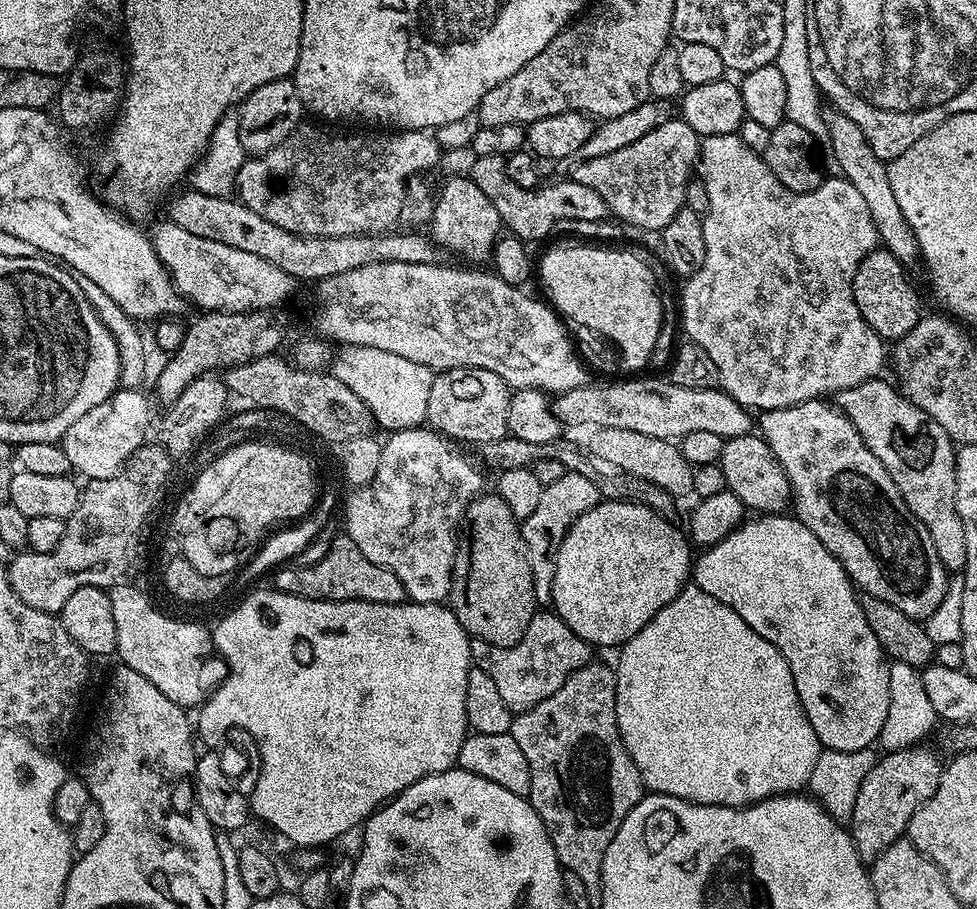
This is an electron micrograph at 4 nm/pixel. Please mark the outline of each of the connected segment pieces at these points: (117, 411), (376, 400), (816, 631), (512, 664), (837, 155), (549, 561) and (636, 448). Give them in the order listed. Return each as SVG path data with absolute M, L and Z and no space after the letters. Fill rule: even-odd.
M135 388L117 390L106 402L94 406L94 410L86 410L78 422L70 425L58 443L66 450L73 473L81 472L83 479L90 481L114 478L114 474L123 470L124 457L132 457L132 448L137 448L141 434L147 432L147 423L154 419L152 404L142 393Z
M344 346L335 353L330 365L331 375L338 378L338 382L346 382L362 402L372 411L375 423L380 424L387 430L399 430L402 428L414 428L423 425L428 418L428 407L430 406L430 386L434 375L433 369L424 364L410 362L410 358L401 358L398 354L386 354L382 350L373 348L358 348L355 346Z
M756 514L716 545L705 547L695 557L690 573L694 584L725 603L745 619L746 626L775 646L794 674L798 698L818 734L821 745L830 750L862 750L878 741L890 708L889 661L874 630L863 614L857 589L846 570L818 542L818 538L792 514Z
M538 610L534 618L530 618L530 626L526 626L526 634L514 646L503 648L487 644L478 639L472 640L473 665L482 670L494 682L502 702L506 702L508 709L519 714L538 706L550 694L562 690L562 682L570 678L582 666L593 663L593 645L588 644L562 618L552 610Z
M828 106L823 109L822 115L828 131L826 142L832 150L832 160L836 163L837 170L840 171L837 173L843 179L848 180L850 186L854 186L854 190L858 190L858 194L862 194L862 199L866 201L866 206L870 210L870 218L874 218L874 226L876 227L879 243L887 248L890 254L894 254L894 258L898 258L901 264L905 266L911 265L911 260L915 261L919 257L920 247L914 238L914 230L910 230L902 210L898 207L898 202L894 199L894 190L890 190L887 163L879 160L874 154L874 150L870 150L870 142L866 142L866 134L862 134L862 130L858 130L858 126L854 126L854 122L850 122L850 118L846 118L846 114L837 112L835 108Z
M564 471L558 482L544 485L538 507L530 513L530 518L520 521L522 542L526 542L526 554L530 558L530 574L534 578L537 605L548 606L552 603L556 555L562 546L562 538L566 538L572 523L582 514L586 514L586 510L599 504L601 499L599 488L594 482L584 478L582 474Z
M598 428L589 436L592 437L586 440L588 450L598 458L610 462L616 469L645 479L646 482L668 491L675 498L682 498L692 492L693 467L686 462L686 458L673 441L650 438L650 434L638 434L638 430L614 430L613 428Z

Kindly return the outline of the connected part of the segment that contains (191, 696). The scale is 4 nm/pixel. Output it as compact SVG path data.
M115 589L107 591L110 598L110 610L114 610L114 630L116 631L116 652L121 656L123 667L138 670L142 678L154 682L170 702L180 705L185 710L195 709L203 705L204 701L223 684L228 676L228 663L216 650L216 643L212 640L211 631L200 624L191 624L191 619L177 618L172 614L165 614L143 605L140 595L132 589Z

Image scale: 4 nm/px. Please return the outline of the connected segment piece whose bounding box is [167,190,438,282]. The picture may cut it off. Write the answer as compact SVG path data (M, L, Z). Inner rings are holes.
M199 190L187 191L177 191L171 197L173 200L168 204L167 216L171 223L182 226L182 230L190 230L190 234L198 234L198 238L206 238L210 242L226 242L226 246L234 246L234 250L258 254L258 258L274 262L278 270L290 274L297 282L329 280L338 274L346 274L346 270L358 270L358 266L378 262L434 264L438 260L435 252L437 249L425 233L425 237L420 232L401 230L389 230L370 236L300 236L297 232L282 230L282 226L274 226L274 222L266 222L262 214L254 214L254 210L241 204L239 199L207 196Z

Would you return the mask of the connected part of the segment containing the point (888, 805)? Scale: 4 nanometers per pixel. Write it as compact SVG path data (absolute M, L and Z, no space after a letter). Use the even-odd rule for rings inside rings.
M911 746L896 751L885 751L876 765L862 778L862 790L854 801L854 814L850 821L852 841L861 860L877 860L896 840L907 833L910 818L927 800L934 798L942 771L942 760L924 746Z

